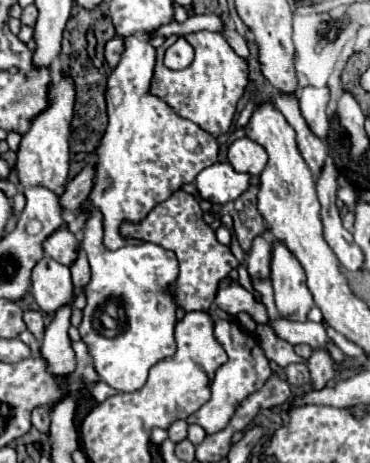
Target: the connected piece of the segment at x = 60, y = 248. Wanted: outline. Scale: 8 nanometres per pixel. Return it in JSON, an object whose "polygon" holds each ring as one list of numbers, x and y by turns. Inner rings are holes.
{"polygon":[[66,227,54,231,54,235,48,235,42,243,44,255,56,259,62,265,72,265,72,261,76,259,76,245,78,239]]}

